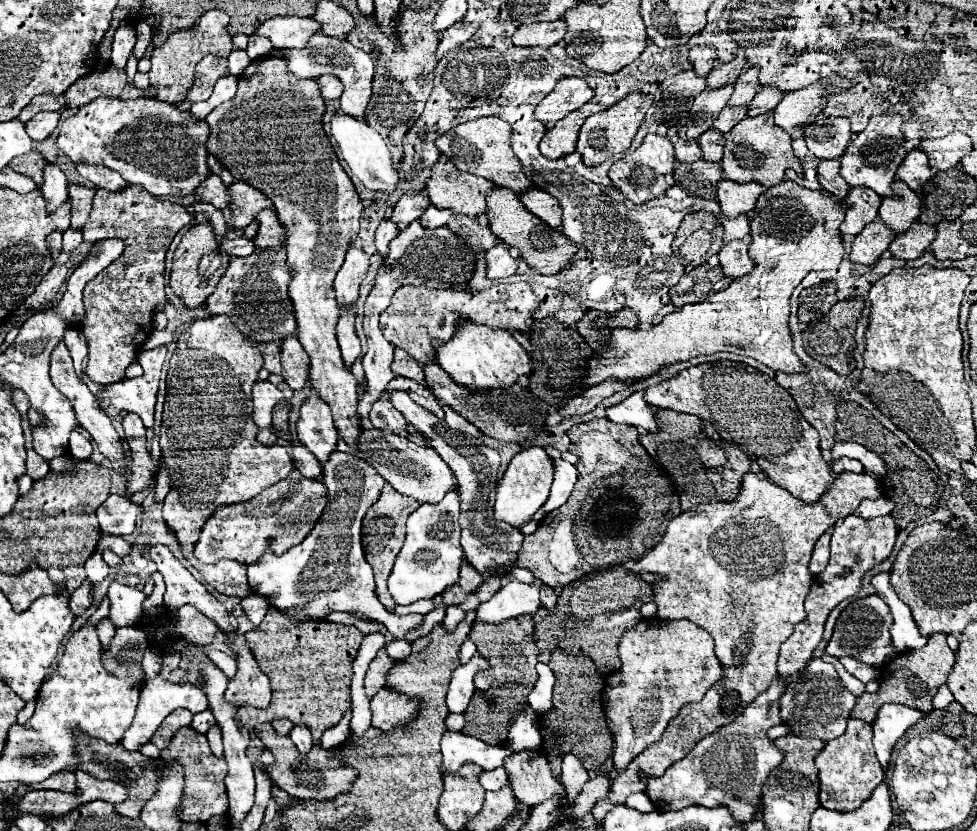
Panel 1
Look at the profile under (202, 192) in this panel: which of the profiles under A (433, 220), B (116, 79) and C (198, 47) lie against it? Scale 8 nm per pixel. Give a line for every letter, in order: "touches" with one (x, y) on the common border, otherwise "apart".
A: apart
B: apart
C: apart

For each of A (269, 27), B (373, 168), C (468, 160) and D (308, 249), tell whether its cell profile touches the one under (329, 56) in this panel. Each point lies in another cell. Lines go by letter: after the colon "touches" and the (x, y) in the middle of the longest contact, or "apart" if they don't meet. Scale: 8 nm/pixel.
A: touches (297, 48)
B: touches (351, 114)
C: apart
D: touches (290, 70)

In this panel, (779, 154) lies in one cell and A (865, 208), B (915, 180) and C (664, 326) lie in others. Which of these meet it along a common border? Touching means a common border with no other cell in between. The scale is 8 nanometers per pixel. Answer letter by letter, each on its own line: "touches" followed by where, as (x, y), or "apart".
A: apart
B: apart
C: touches (774, 185)

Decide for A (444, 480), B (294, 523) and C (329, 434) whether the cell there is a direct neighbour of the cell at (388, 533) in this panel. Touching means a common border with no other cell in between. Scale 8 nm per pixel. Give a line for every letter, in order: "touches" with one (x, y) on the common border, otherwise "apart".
A: touches (403, 494)
B: apart
C: apart

